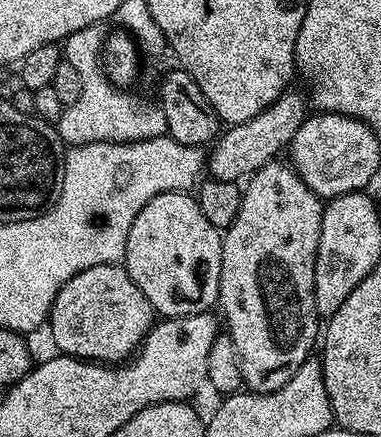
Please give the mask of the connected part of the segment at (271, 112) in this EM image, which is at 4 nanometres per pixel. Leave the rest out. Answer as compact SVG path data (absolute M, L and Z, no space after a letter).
M287 89L276 102L268 105L268 109L256 113L256 117L227 126L219 134L208 151L208 171L213 178L238 183L266 163L275 162L281 156L278 154L289 148L292 137L296 137L296 129L300 129L308 114L307 96L301 90L294 90Z

